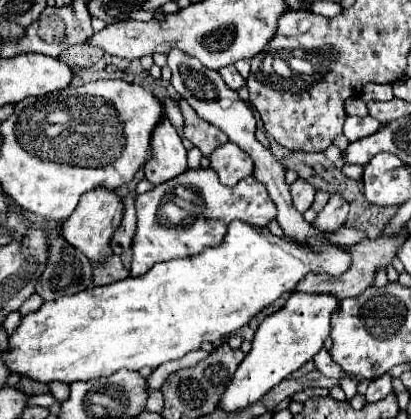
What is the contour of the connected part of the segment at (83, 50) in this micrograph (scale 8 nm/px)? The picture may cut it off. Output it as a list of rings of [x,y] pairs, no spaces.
[[[80,43],[80,45],[74,45],[74,47],[66,49],[58,59],[60,59],[62,63],[66,63],[66,65],[72,69],[74,77],[76,77],[78,69],[88,69],[88,67],[92,67],[94,63],[100,61],[102,55],[104,55],[104,51],[100,51],[98,47],[88,47],[86,43]]]

